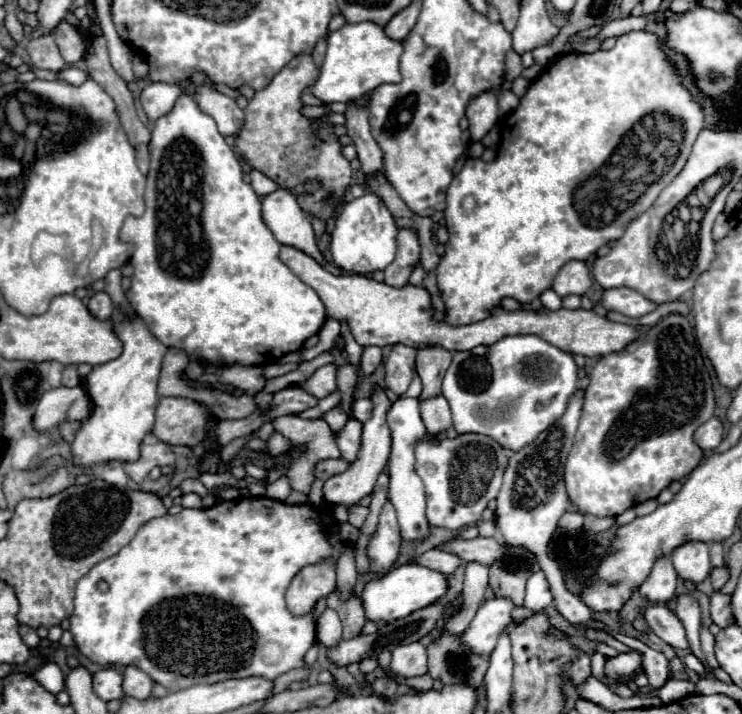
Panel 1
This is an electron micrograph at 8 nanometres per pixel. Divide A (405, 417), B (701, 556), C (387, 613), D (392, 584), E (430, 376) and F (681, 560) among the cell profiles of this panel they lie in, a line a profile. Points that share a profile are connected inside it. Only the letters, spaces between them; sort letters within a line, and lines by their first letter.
A
B F
C D
E

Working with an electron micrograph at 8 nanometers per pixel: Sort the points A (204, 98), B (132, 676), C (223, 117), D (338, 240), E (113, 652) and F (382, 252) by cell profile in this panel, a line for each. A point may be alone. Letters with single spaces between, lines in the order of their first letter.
A C
B
D F
E

